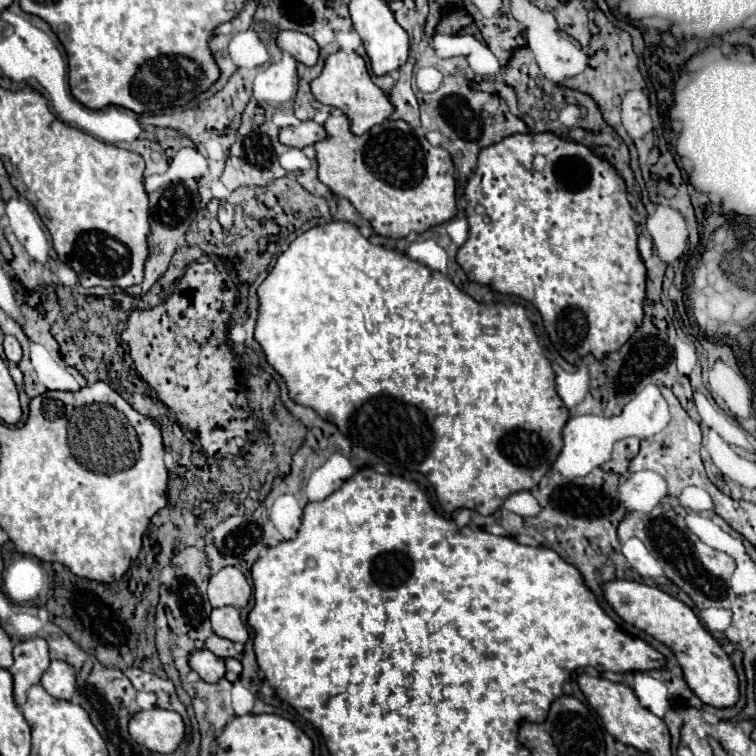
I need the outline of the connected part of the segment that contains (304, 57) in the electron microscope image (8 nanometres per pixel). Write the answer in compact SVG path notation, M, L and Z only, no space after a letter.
M295 30L279 32L277 46L283 52L291 54L297 62L303 62L305 66L313 66L319 56L319 46L315 44L315 40L303 32L295 32Z

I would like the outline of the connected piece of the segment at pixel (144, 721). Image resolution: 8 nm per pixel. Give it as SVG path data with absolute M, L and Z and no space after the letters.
M149 708L139 710L129 720L131 738L143 744L147 750L159 754L171 754L177 750L185 736L185 724L181 716L173 710Z

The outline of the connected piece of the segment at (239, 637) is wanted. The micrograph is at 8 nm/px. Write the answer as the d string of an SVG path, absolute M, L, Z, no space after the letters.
M223 606L223 608L213 608L211 612L211 628L217 636L227 638L231 642L247 642L249 632L243 626L239 618L239 610L235 606Z

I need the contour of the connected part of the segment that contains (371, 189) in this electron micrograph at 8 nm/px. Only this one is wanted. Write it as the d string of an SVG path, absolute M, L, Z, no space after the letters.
M331 112L323 124L327 130L325 140L315 144L319 180L341 198L347 198L355 210L371 222L373 230L389 238L407 238L411 232L421 234L431 226L451 220L457 214L455 206L455 166L449 152L441 146L431 146L425 136L417 136L403 120L385 120L373 126L363 136L355 136L349 130L349 120L343 112Z

